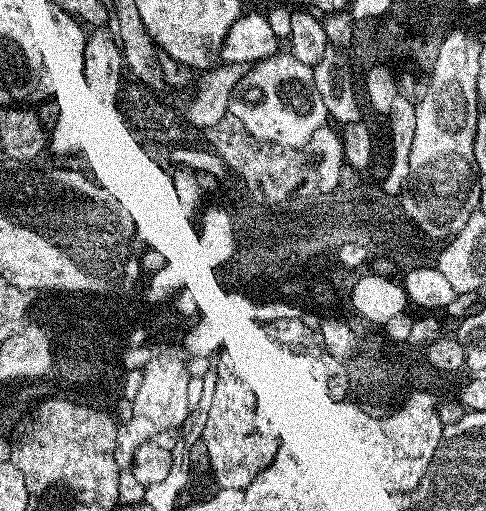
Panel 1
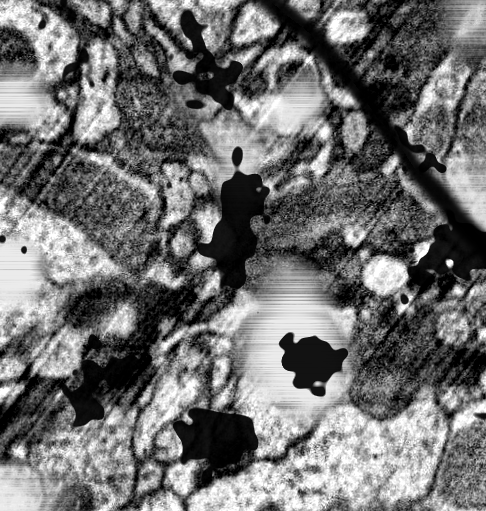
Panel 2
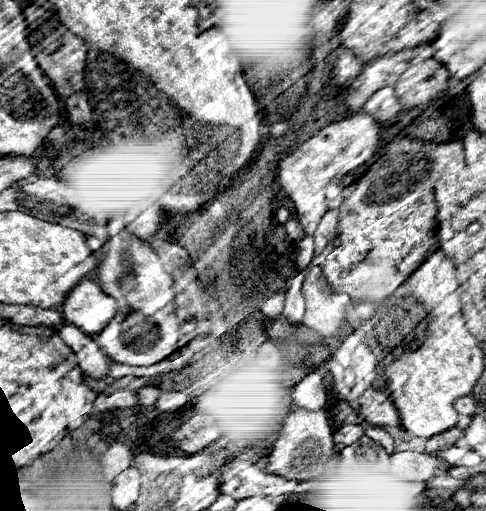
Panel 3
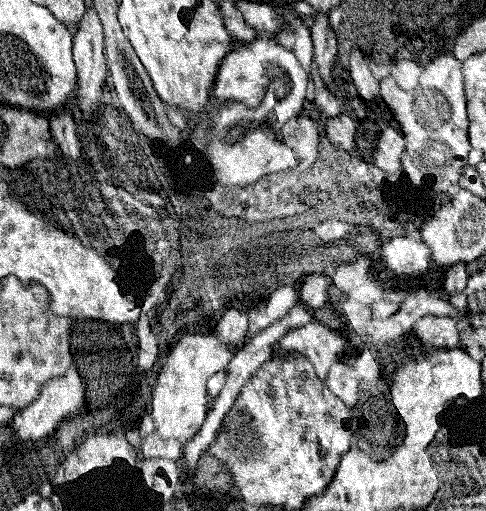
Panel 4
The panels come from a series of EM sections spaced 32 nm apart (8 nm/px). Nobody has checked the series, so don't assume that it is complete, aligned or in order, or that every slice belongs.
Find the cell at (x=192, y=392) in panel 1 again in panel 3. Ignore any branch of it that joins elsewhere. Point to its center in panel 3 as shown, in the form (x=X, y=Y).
(x=334, y=196)

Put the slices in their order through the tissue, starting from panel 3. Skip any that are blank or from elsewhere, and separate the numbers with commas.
3, 4, 1, 2

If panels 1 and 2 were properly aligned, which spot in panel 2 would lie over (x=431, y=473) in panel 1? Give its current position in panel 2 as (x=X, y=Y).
(x=441, y=476)

